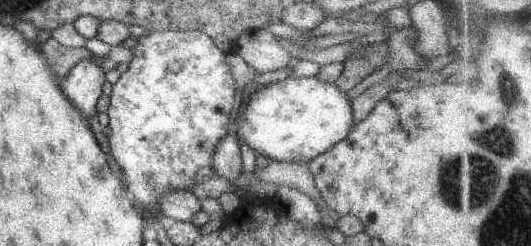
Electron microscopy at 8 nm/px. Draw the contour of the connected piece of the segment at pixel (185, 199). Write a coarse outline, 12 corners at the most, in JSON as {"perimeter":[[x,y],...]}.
{"perimeter":[[168,190],[160,198],[164,216],[191,222],[201,200],[186,190]]}

